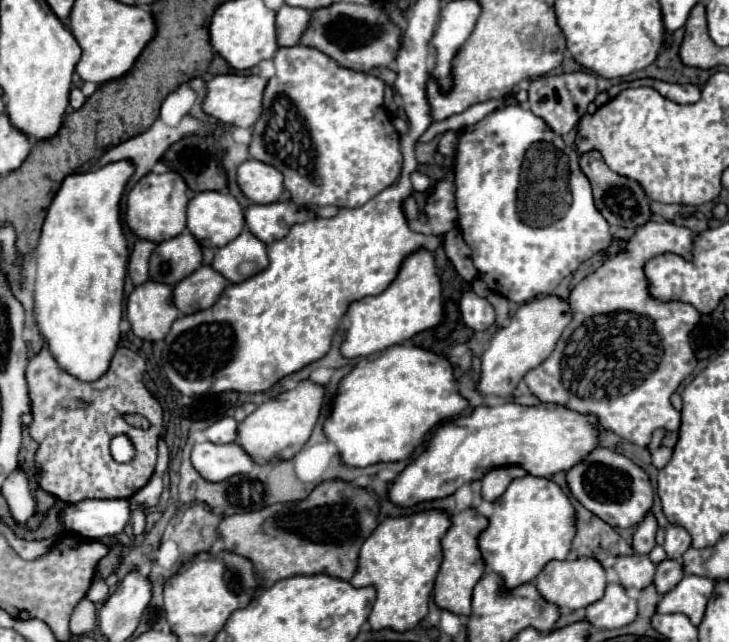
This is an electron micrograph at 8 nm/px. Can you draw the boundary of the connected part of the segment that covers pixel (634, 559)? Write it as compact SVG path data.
M617 556L613 570L619 574L619 584L625 590L643 590L653 582L655 564L647 556Z

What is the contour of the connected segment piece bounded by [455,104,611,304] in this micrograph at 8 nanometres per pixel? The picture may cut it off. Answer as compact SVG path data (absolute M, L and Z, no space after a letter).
M503 106L487 114L477 124L465 128L459 134L455 148L455 198L459 212L459 230L465 244L471 248L471 260L479 272L479 278L489 290L503 294L515 304L525 304L539 294L547 296L555 286L571 276L585 260L607 248L611 242L609 224L595 208L591 198L591 186L579 168L579 154L569 148L571 162L571 190L579 202L573 202L569 214L553 226L541 230L517 222L517 174L521 172L521 158L533 142L553 142L557 134L523 106Z

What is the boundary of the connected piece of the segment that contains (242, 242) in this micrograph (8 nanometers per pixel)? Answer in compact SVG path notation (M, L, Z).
M245 228L233 242L221 246L215 252L211 262L213 270L217 270L229 282L243 282L253 274L259 274L269 266L265 244Z

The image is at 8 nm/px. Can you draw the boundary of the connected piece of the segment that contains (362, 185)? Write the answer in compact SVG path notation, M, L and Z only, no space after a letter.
M299 44L279 48L273 64L277 74L265 86L263 112L253 124L249 154L283 174L283 186L295 204L359 208L399 178L403 156L399 150L399 134L383 108L385 82L381 78L341 68L317 48Z

